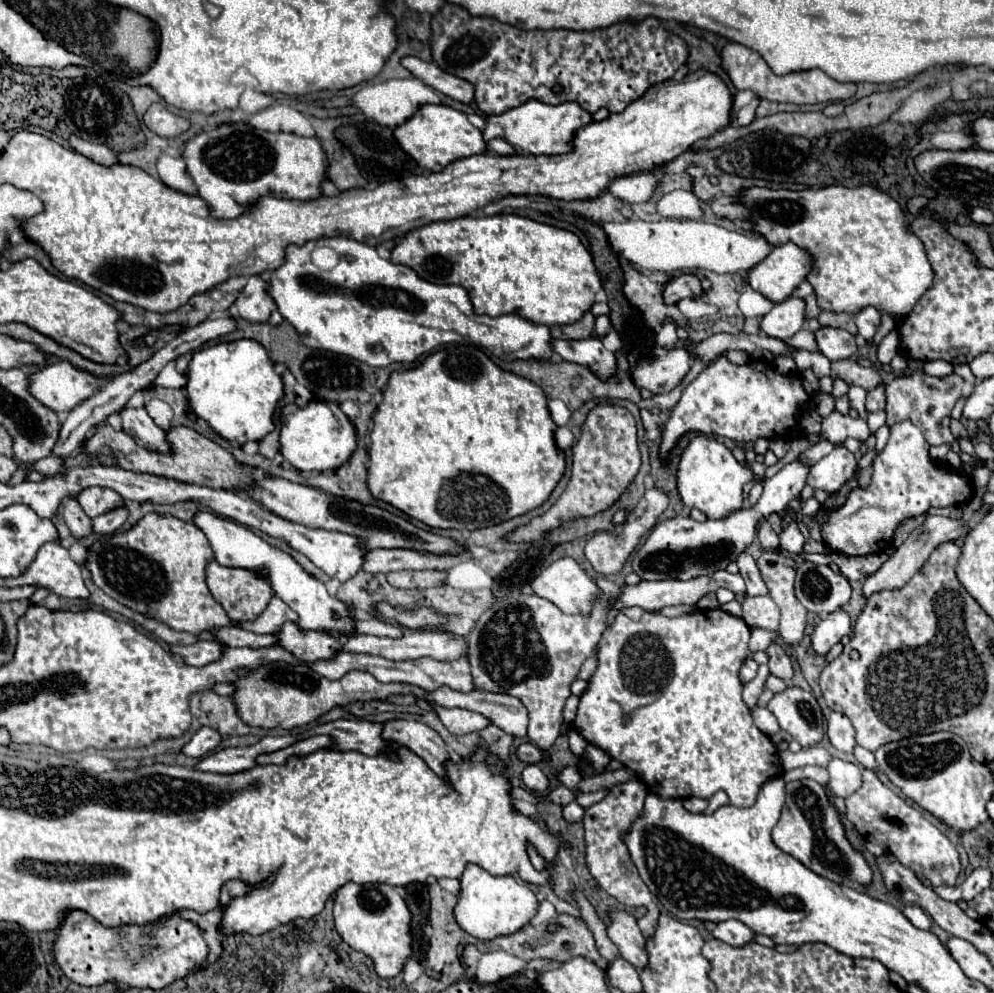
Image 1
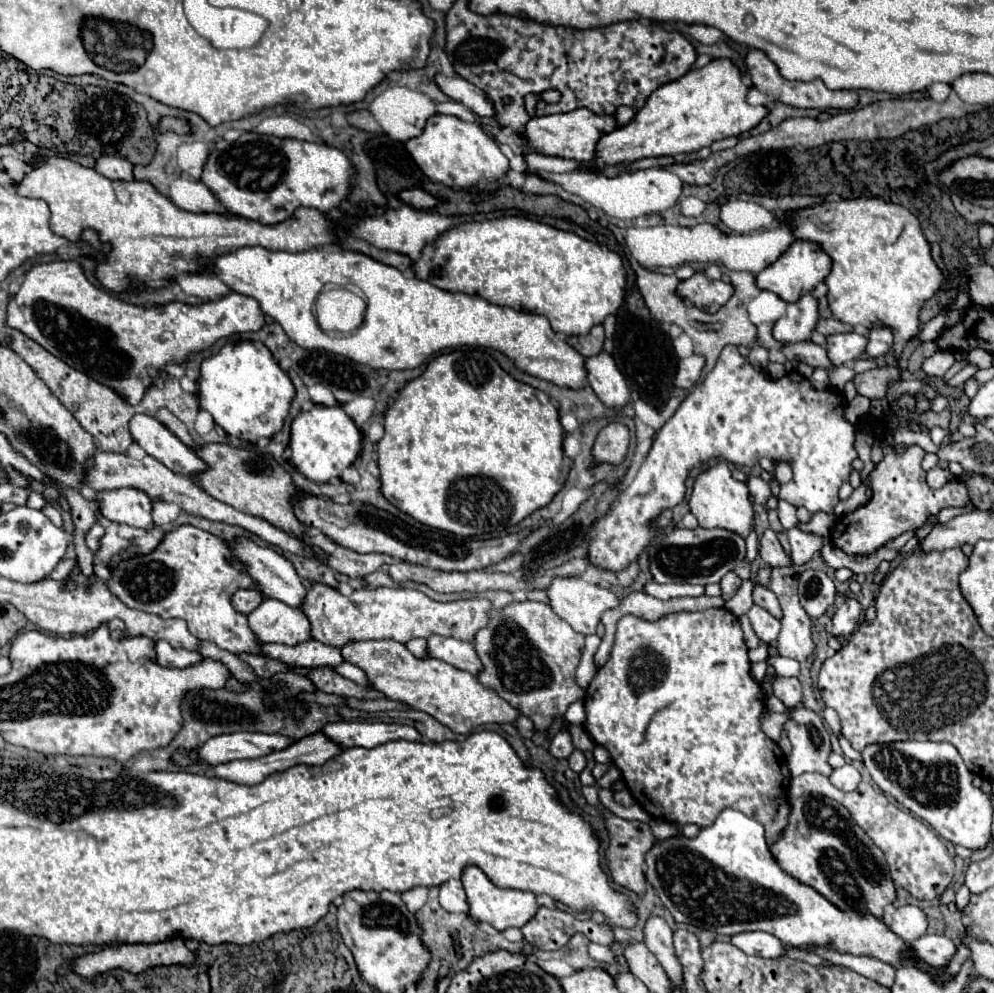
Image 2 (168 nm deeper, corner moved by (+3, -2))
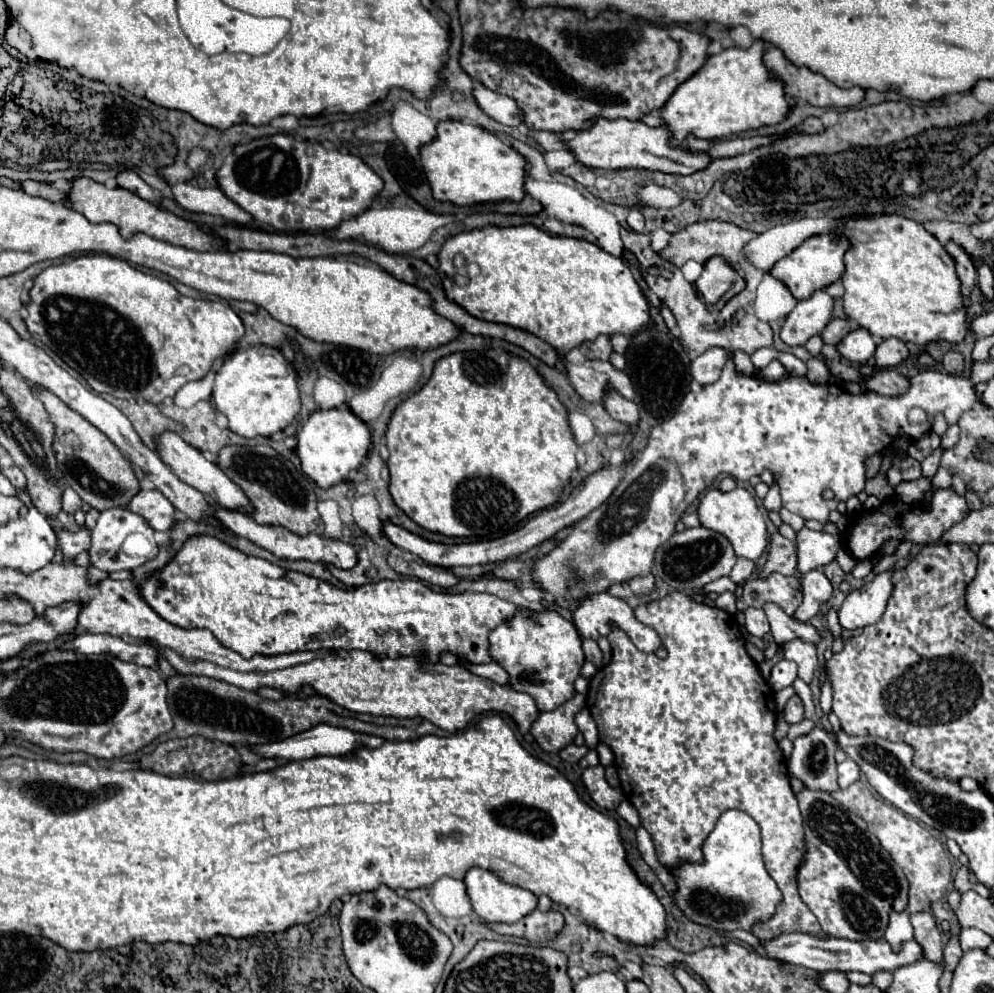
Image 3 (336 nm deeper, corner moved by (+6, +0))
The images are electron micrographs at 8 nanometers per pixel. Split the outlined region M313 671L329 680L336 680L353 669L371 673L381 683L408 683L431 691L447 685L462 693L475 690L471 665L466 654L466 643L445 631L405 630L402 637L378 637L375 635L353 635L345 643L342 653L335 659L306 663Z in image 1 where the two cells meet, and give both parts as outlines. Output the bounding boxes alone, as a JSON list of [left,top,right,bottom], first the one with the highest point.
[[342,630,466,661],[306,651,475,693]]

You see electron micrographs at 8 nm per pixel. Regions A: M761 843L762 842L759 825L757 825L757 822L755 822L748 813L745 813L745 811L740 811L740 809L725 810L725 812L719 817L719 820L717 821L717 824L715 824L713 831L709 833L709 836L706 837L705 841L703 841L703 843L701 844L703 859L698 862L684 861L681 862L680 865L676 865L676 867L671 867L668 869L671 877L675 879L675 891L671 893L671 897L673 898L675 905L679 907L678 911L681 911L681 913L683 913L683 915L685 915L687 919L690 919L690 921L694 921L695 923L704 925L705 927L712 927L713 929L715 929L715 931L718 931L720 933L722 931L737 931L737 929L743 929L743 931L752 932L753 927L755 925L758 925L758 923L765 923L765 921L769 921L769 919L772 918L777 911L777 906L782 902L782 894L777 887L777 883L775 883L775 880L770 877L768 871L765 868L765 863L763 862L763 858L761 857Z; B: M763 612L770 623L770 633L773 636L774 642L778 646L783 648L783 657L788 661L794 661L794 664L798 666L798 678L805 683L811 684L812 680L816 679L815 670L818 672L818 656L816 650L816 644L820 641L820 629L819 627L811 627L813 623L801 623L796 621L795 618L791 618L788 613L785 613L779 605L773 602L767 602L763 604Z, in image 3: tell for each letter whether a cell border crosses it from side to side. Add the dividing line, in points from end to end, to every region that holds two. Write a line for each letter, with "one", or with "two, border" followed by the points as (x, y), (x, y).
A: one
B: two, border (815, 644), (798, 637), (792, 638), (782, 646)

